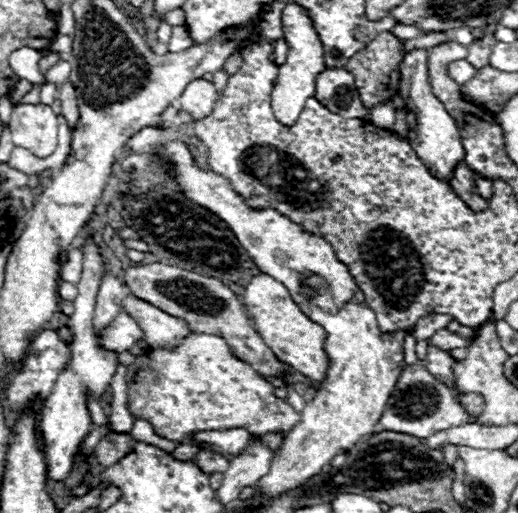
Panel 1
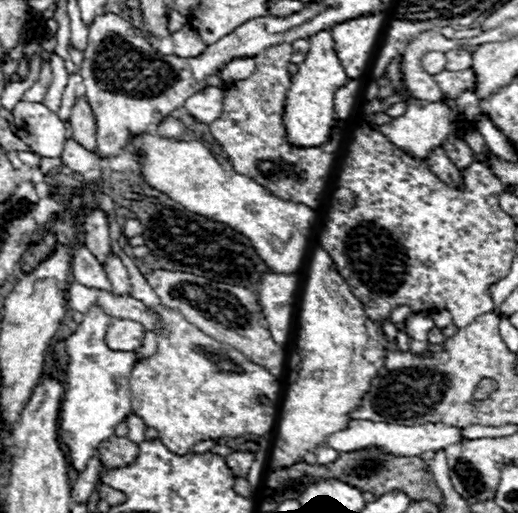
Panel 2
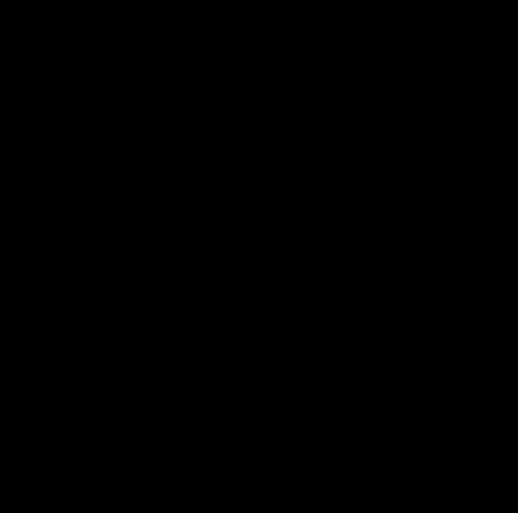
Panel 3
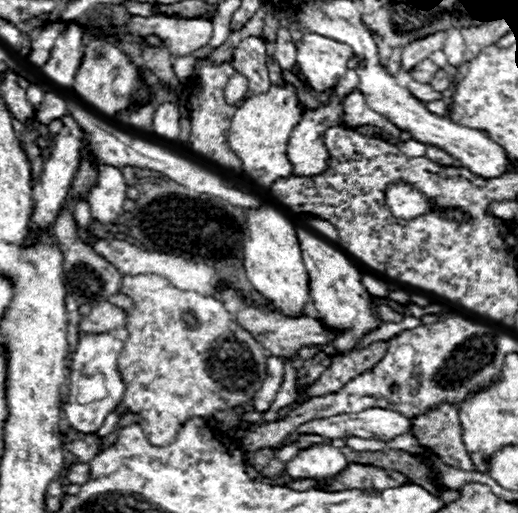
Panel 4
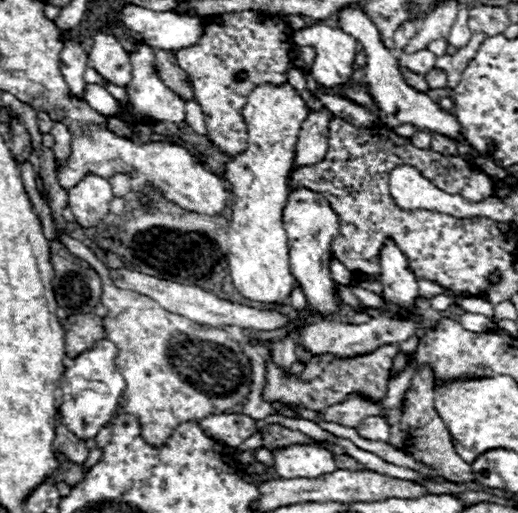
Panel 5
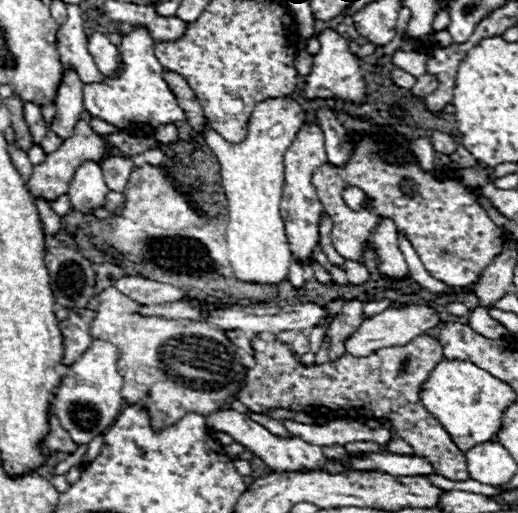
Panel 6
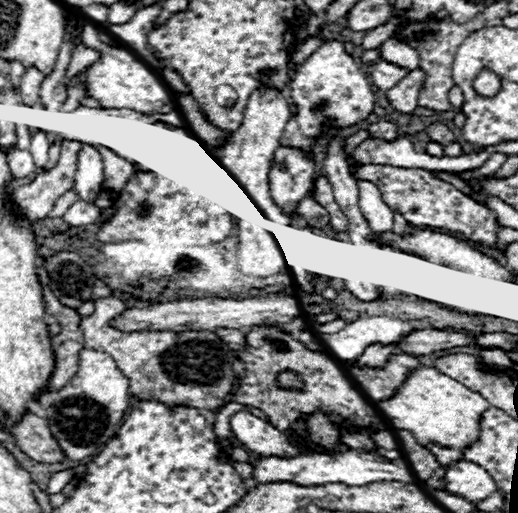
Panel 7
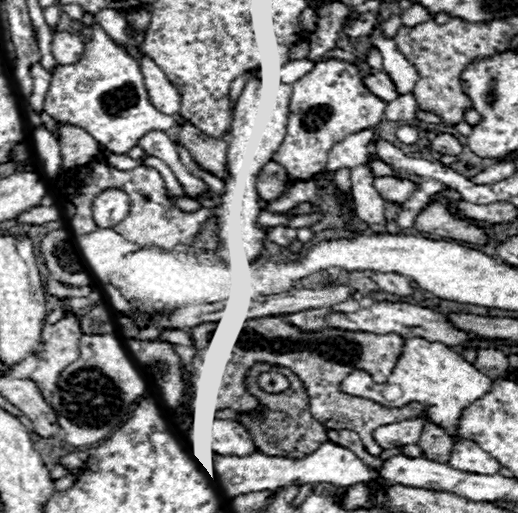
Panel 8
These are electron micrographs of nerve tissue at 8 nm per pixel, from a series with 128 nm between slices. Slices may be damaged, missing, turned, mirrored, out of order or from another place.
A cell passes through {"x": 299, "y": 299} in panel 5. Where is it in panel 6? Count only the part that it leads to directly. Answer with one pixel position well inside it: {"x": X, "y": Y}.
{"x": 297, "y": 278}

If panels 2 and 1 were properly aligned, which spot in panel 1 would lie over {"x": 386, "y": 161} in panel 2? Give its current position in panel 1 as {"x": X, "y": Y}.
{"x": 404, "y": 167}

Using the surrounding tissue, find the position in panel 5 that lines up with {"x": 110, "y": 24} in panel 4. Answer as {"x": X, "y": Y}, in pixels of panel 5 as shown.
{"x": 116, "y": 15}

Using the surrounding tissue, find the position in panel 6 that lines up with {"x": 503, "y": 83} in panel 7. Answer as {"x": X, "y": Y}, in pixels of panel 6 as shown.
{"x": 502, "y": 96}

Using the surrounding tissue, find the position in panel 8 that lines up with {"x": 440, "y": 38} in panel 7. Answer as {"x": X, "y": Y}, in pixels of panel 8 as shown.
{"x": 443, "y": 54}

